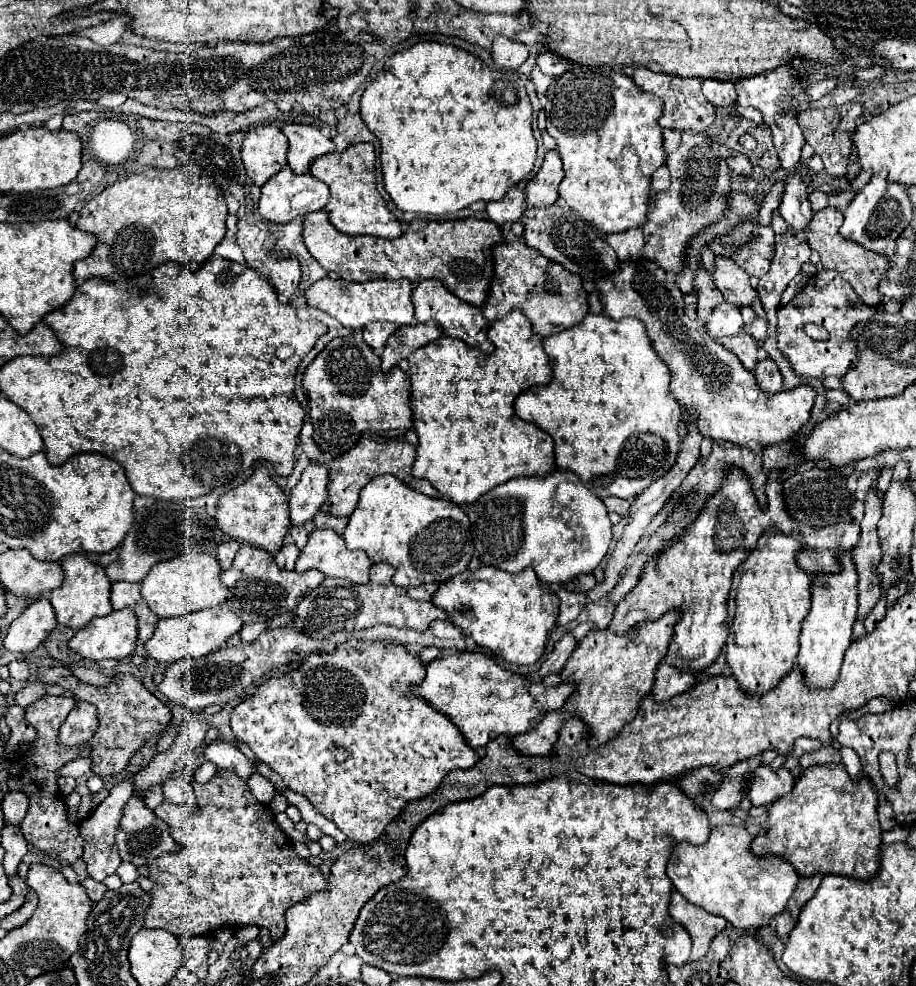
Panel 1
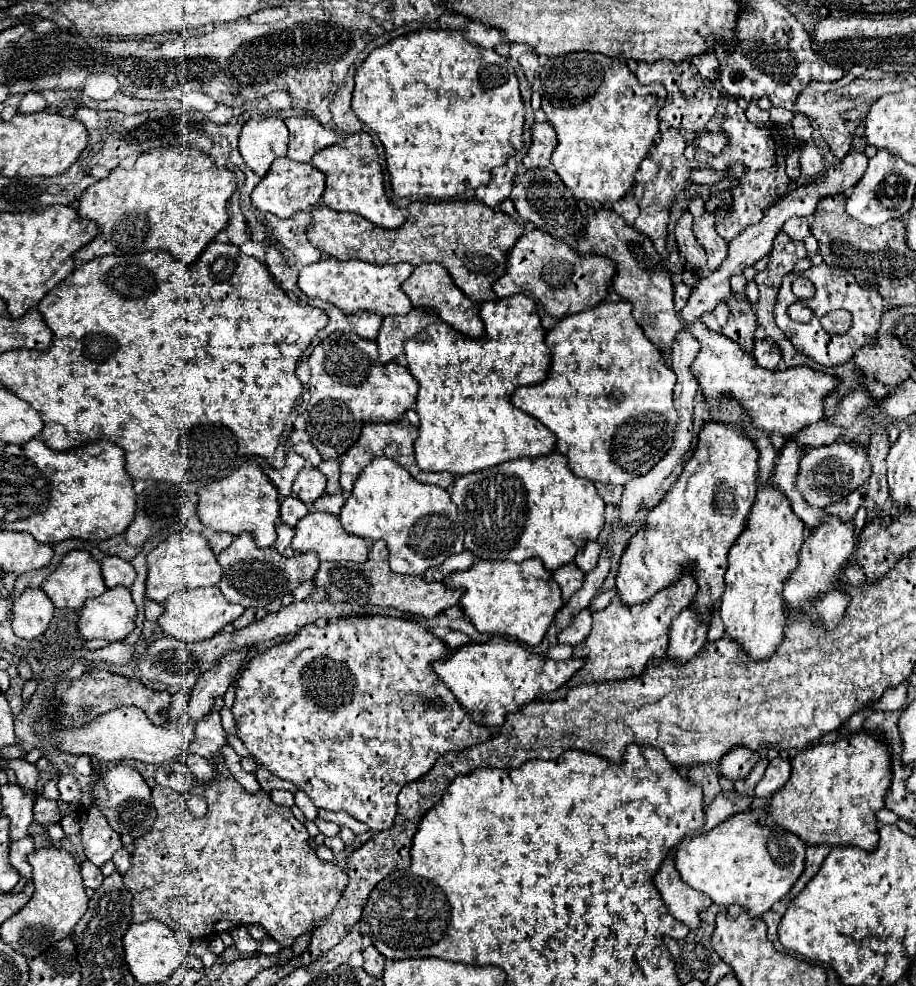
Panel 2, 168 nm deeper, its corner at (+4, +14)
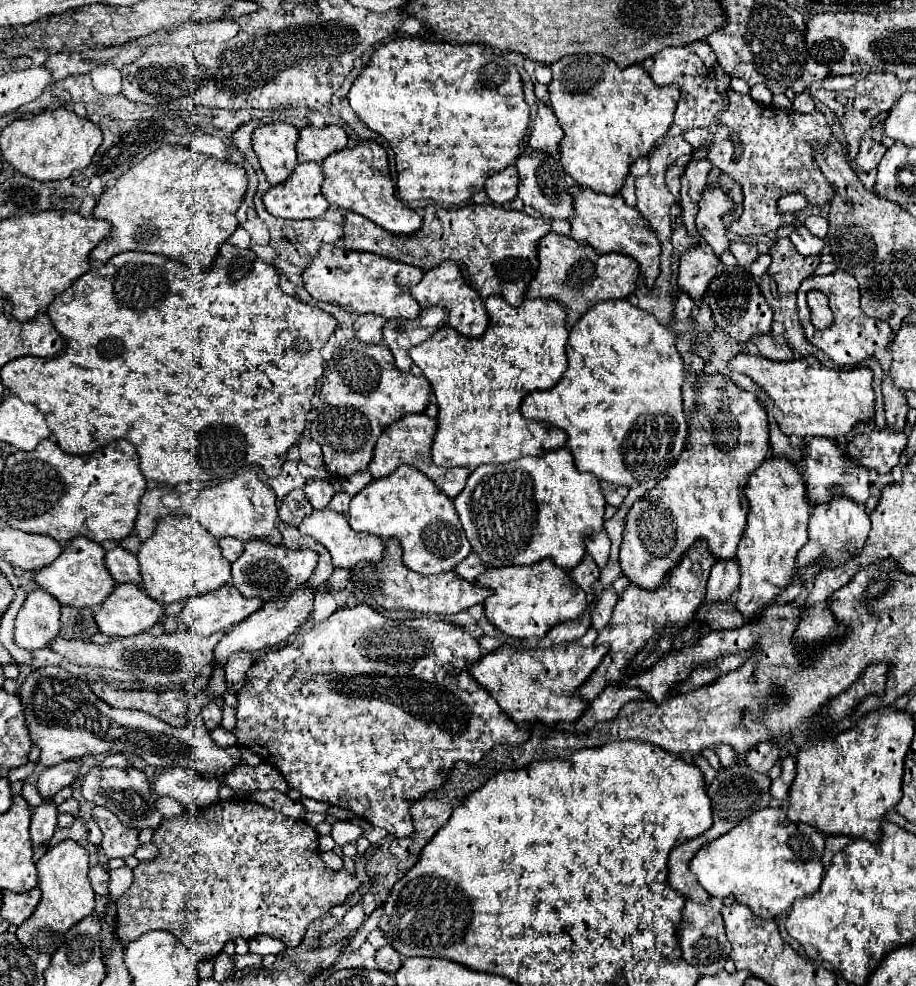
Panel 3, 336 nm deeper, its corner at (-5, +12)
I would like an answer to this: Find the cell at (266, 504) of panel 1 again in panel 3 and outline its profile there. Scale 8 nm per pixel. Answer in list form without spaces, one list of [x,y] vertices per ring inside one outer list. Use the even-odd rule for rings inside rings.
[[[246,471],[230,481],[224,481],[216,487],[202,489],[194,503],[198,523],[216,539],[236,537],[240,541],[262,539],[270,545],[280,545],[282,537],[278,531],[278,507],[274,491],[262,483],[254,471]]]

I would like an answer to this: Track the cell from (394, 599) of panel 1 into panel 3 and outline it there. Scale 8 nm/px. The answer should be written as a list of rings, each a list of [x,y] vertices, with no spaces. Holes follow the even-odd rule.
[[[398,539],[386,541],[386,551],[384,551],[384,557],[380,561],[358,563],[352,569],[352,581],[354,581],[356,589],[374,597],[374,601],[384,609],[406,609],[406,611],[436,613],[436,615],[460,613],[476,603],[484,603],[484,599],[490,595],[490,589],[478,587],[478,585],[458,577],[456,571],[440,573],[434,577],[426,577],[426,575],[410,571],[402,563],[402,547],[400,547]]]

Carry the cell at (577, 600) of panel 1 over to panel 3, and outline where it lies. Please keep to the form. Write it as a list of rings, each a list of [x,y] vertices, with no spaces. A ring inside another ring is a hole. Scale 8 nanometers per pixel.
[[[586,555],[580,565],[576,565],[572,571],[570,571],[574,583],[592,599],[594,597],[594,583],[598,581],[598,575],[600,575],[600,569],[598,565],[594,563],[594,559],[590,555]]]

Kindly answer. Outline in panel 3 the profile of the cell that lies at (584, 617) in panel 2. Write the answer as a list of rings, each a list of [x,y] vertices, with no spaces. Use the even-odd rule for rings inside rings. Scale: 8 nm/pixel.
[[[606,587],[604,591],[602,591],[602,595],[600,595],[600,599],[596,601],[596,605],[594,605],[594,609],[592,609],[592,627],[596,629],[596,631],[600,631],[600,629],[604,629],[606,625],[608,625],[608,621],[610,621],[610,615],[612,615],[612,609],[614,609],[614,605],[616,605],[616,591],[612,589],[612,587]]]

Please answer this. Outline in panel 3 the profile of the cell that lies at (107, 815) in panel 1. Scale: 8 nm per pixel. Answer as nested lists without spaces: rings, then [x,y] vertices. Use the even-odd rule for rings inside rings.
[[[94,807],[92,819],[102,829],[102,845],[100,847],[108,859],[128,857],[128,855],[136,853],[136,849],[140,847],[140,841],[138,841],[140,831],[138,829],[122,825],[122,821],[104,807]]]

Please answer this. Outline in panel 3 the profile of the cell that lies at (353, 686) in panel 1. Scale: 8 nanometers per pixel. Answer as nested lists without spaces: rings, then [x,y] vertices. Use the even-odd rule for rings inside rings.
[[[358,603],[356,607],[342,607],[334,611],[326,621],[316,623],[308,631],[298,633],[294,641],[290,641],[286,647],[262,653],[260,659],[252,663],[252,667],[246,671],[242,689],[238,689],[236,693],[238,705],[236,705],[236,725],[232,733],[236,735],[240,747],[254,751],[264,763],[270,763],[272,767],[276,767],[286,777],[290,787],[300,791],[304,797],[310,797],[310,799],[316,799],[328,805],[344,807],[350,813],[358,815],[360,819],[386,829],[398,839],[410,837],[414,833],[410,805],[418,801],[420,797],[424,797],[428,791],[440,789],[446,783],[448,773],[456,761],[477,763],[486,751],[490,751],[498,743],[524,743],[530,739],[530,727],[524,729],[516,725],[500,709],[500,705],[488,695],[488,691],[480,687],[476,679],[470,675],[468,665],[476,663],[478,659],[482,659],[482,649],[480,649],[478,639],[466,633],[458,625],[452,625],[440,619],[430,619],[430,617],[394,621],[394,619],[380,615],[366,603]]]

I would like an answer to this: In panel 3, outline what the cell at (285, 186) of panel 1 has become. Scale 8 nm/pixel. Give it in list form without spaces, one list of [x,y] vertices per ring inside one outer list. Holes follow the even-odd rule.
[[[298,163],[290,179],[270,187],[262,201],[266,211],[284,219],[318,219],[328,209],[320,193],[324,173],[318,163]]]

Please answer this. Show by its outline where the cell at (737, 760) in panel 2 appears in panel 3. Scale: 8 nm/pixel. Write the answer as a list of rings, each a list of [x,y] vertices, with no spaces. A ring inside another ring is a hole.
[[[762,741],[762,743],[754,745],[746,755],[746,763],[750,763],[750,767],[760,773],[768,773],[778,759],[780,759],[780,749],[778,749],[776,741],[774,743]]]

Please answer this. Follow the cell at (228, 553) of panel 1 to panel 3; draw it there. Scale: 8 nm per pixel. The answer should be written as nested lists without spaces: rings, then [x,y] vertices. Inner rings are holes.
[[[222,539],[222,541],[220,541],[220,549],[222,549],[222,555],[224,555],[230,563],[234,563],[234,561],[242,555],[244,543],[238,541],[238,539]]]

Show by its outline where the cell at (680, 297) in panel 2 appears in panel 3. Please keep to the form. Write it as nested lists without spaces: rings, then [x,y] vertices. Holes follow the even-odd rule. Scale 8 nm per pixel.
[[[682,293],[682,295],[678,297],[678,301],[676,301],[676,305],[674,305],[672,321],[684,321],[684,319],[688,319],[692,307],[694,307],[694,301],[692,301],[686,293]]]

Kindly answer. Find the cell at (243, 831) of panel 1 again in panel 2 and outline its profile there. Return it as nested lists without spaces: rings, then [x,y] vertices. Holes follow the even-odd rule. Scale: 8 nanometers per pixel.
[[[217,753],[211,761],[215,775],[209,781],[195,779],[193,787],[195,795],[207,799],[209,811],[203,817],[195,817],[189,807],[185,807],[185,799],[173,789],[159,785],[151,789],[157,821],[147,835],[141,835],[135,841],[131,869],[123,875],[123,881],[133,895],[131,921],[143,923],[157,919],[179,933],[181,941],[189,941],[191,937],[213,937],[221,931],[257,923],[281,947],[291,947],[315,921],[325,919],[333,911],[333,905],[347,885],[347,875],[335,863],[321,861],[315,855],[315,849],[307,843],[309,833],[305,825],[293,817],[289,807],[273,803],[269,793],[247,793],[229,773],[223,753]]]

